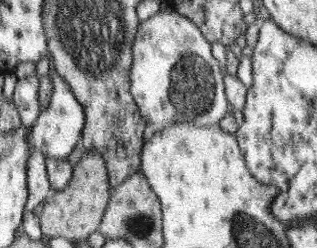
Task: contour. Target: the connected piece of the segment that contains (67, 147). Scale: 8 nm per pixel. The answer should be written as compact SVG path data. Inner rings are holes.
M51 68L49 76L53 81L54 87L51 100L45 110L40 112L37 120L30 126L30 138L34 148L42 152L46 157L67 158L77 142L81 142L81 130L83 130L83 122L86 122L86 116L83 116L83 105L72 92L67 81L59 76L58 73Z

